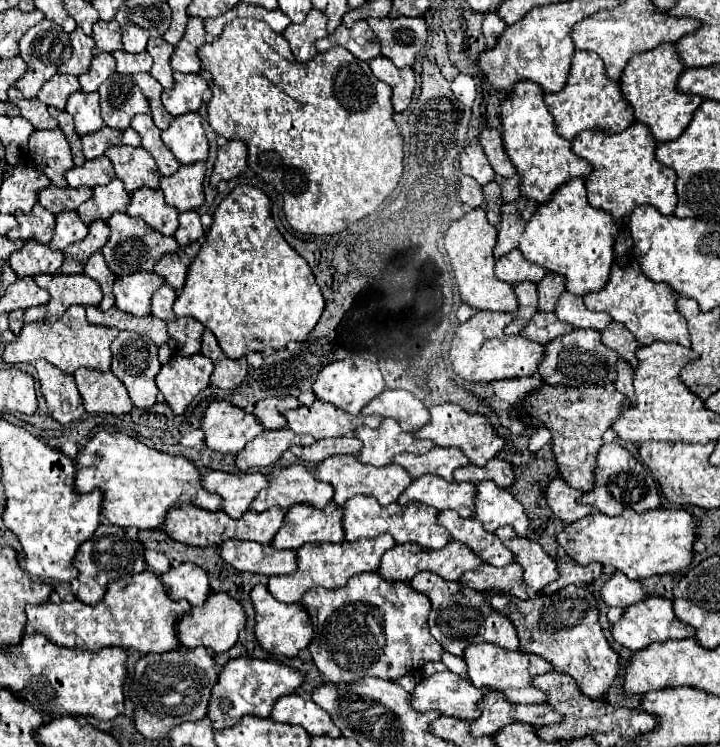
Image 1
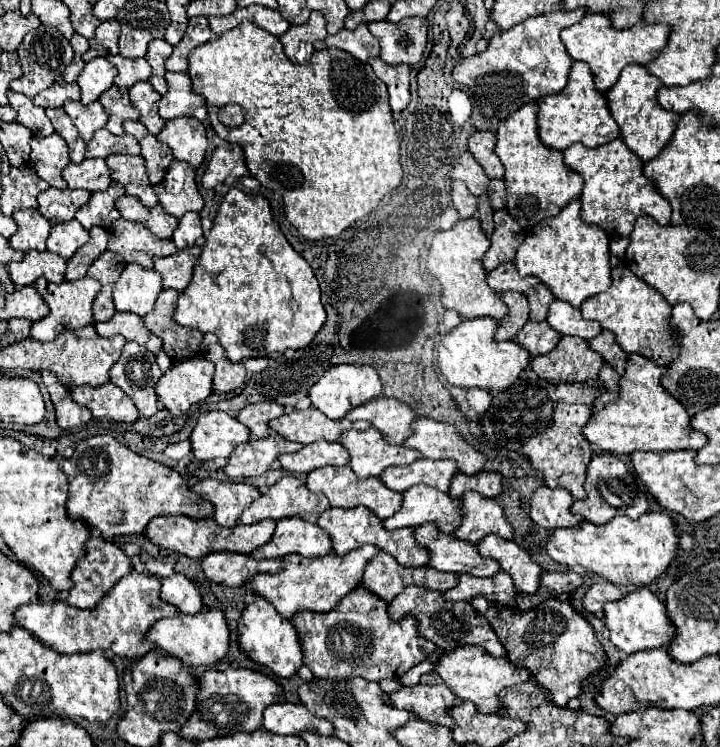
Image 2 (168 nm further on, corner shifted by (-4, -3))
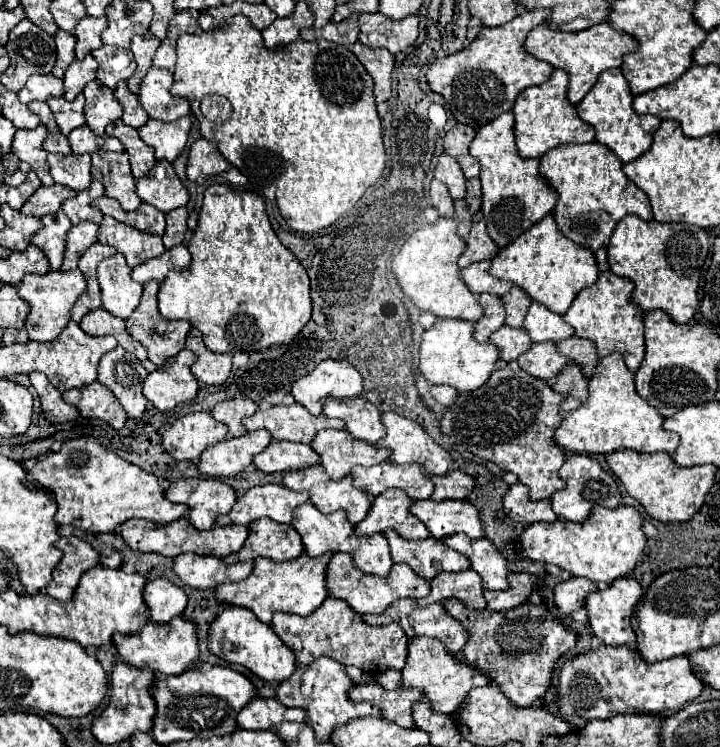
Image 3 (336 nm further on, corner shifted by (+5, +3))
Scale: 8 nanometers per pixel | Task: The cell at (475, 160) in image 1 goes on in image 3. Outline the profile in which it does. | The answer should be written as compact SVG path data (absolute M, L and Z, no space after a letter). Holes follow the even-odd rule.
M440 155L438 165L434 169L434 179L442 181L448 187L448 193L450 193L452 199L464 199L466 177L462 177L462 171L458 169L458 163L452 157Z

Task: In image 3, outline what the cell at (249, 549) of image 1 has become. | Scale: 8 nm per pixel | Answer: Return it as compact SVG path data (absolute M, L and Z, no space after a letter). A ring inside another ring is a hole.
M184 553L174 559L174 573L180 581L192 589L212 589L220 583L234 583L248 577L252 563L226 565L220 557L206 557L196 553Z

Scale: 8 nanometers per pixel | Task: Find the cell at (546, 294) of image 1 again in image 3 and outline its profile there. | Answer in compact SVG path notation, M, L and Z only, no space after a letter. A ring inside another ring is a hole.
M512 287L504 297L504 309L506 309L506 319L504 325L510 327L522 327L522 321L526 317L526 309L530 307L530 297L526 297L526 293L522 293L522 289Z

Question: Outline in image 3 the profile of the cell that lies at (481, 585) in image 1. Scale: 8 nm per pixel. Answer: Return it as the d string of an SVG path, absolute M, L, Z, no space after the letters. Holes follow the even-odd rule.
M472 569L466 571L456 571L456 573L438 573L430 581L430 593L416 603L420 607L440 603L444 599L458 599L462 601L468 609L486 609L486 601L482 597L484 589L480 583L478 573L472 573Z

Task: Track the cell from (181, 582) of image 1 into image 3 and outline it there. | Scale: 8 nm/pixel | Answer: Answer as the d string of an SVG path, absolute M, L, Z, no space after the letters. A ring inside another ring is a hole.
M150 581L144 587L144 603L148 607L148 621L154 625L168 623L186 609L186 593L170 581Z

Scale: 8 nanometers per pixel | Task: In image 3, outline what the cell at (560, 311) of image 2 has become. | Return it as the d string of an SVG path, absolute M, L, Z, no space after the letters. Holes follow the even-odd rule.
M532 303L522 329L526 329L532 343L544 343L544 341L562 341L574 335L574 329L566 325L564 317L558 317L558 313L550 313L550 309L542 309L542 305Z

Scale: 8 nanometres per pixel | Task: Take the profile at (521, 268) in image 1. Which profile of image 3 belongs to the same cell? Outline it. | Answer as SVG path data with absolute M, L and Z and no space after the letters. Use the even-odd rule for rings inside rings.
M478 261L478 263L462 269L460 279L466 283L466 287L472 293L492 293L492 295L502 297L504 293L510 291L512 285L506 285L506 283L490 277L488 269L490 269L490 261Z

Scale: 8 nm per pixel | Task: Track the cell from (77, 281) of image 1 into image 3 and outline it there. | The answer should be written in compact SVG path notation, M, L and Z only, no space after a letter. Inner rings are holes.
M78 269L64 273L64 271L50 271L42 277L24 277L18 285L18 295L30 305L30 313L26 317L24 329L28 331L30 341L54 341L60 331L70 321L70 309L78 295L86 291L86 281Z

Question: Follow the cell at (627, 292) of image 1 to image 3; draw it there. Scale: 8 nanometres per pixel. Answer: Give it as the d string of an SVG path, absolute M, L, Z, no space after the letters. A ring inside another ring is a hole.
M604 271L594 285L578 293L564 319L568 325L574 327L576 337L590 339L596 343L598 357L606 357L618 351L624 357L626 367L632 373L636 373L644 357L644 329L642 329L644 313L630 301L632 289L634 289L632 281L626 281L624 277L614 275L612 271Z

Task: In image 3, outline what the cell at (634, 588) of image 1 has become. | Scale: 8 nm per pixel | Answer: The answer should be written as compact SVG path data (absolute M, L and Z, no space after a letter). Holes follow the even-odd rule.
M570 577L568 581L562 581L554 587L554 605L560 613L570 615L572 611L584 607L584 597L590 591L596 591L596 583L580 577Z

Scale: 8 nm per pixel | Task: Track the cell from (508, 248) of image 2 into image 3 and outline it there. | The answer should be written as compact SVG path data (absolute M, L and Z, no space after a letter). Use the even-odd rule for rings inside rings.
M476 213L472 217L472 231L466 237L466 249L458 259L458 267L464 269L464 267L472 265L474 261L494 259L494 255L498 255L498 249L494 249L494 243L490 241L490 237L486 237L482 213Z

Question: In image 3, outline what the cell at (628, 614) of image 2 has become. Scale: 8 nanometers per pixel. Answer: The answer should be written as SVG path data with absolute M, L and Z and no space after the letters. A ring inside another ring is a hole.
M620 577L612 581L610 587L588 593L584 607L588 611L588 623L590 623L592 635L602 639L604 645L634 647L634 631L630 629L630 613L634 613L640 597L642 597L642 589L634 577Z

